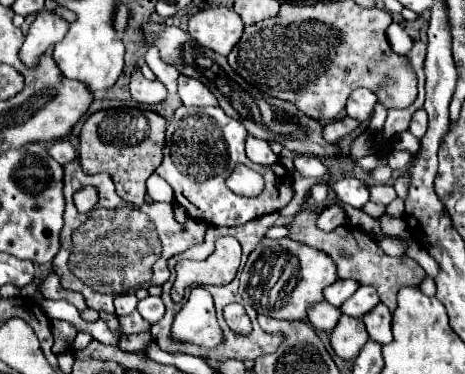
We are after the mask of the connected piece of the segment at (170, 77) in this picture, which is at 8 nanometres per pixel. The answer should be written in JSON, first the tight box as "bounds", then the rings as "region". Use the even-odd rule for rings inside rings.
{"bounds":[146,45,180,93],"region":[[[150,45],[148,53],[146,53],[146,63],[148,63],[150,69],[154,71],[154,75],[166,83],[166,89],[168,89],[170,93],[174,93],[174,89],[176,89],[176,79],[178,79],[180,73],[178,73],[176,65],[170,65],[170,63],[162,61],[156,45]]]}

